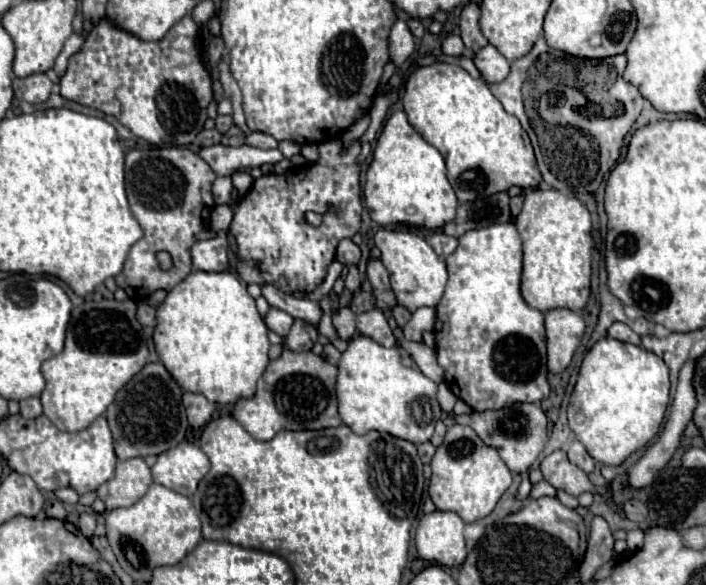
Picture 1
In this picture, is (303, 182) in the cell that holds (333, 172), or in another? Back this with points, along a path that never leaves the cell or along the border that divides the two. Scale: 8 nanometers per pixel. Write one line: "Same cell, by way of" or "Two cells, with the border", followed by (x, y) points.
Same cell, by way of (319, 181)

